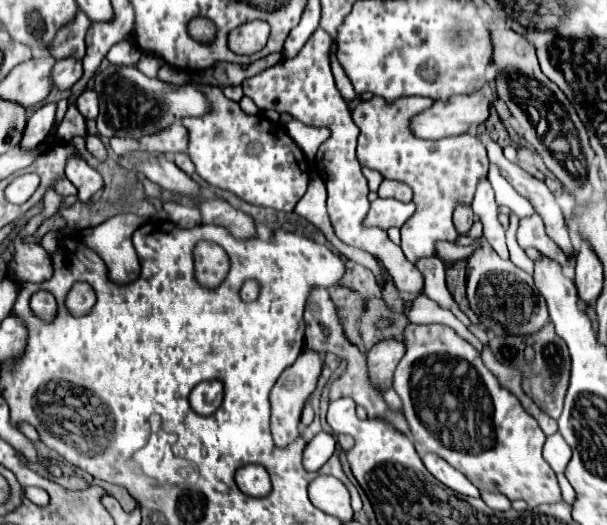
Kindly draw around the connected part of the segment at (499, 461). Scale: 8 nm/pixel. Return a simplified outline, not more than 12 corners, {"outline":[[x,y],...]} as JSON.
{"outline":[[442,324],[392,388],[420,456],[478,490],[560,502],[544,432]]}

